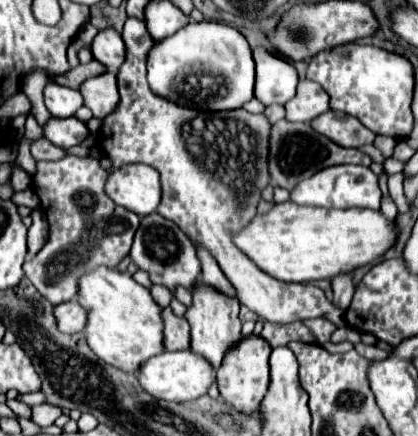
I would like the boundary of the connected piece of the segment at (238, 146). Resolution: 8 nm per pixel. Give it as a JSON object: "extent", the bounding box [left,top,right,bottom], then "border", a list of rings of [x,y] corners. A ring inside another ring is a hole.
{"extent":[99,18,345,326],"border":[[[127,18],[123,28],[125,62],[117,72],[121,102],[119,108],[103,120],[99,144],[113,160],[113,168],[141,162],[159,170],[161,174],[161,204],[157,212],[173,220],[193,242],[205,246],[219,262],[223,274],[235,288],[235,298],[263,320],[275,324],[291,324],[305,318],[325,314],[335,326],[345,326],[343,310],[335,308],[313,284],[289,284],[269,278],[253,264],[235,244],[233,232],[239,232],[257,214],[263,188],[269,184],[269,128],[265,114],[251,114],[243,108],[229,112],[201,112],[181,108],[149,90],[145,78],[147,52],[153,46],[145,24],[137,18]],[[195,120],[209,120],[209,170],[191,154],[193,146],[205,146],[205,138],[195,136]],[[239,176],[239,182],[237,182]],[[239,188],[239,194],[235,192]]]}

